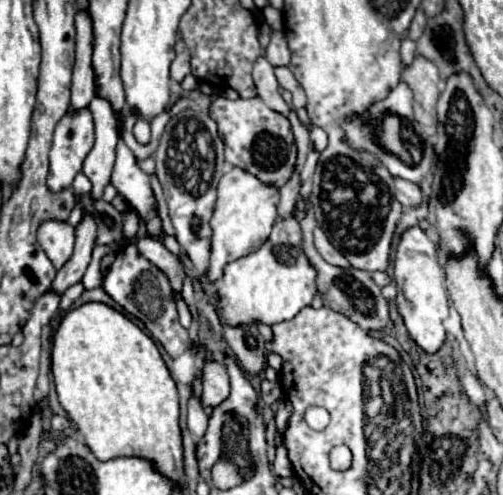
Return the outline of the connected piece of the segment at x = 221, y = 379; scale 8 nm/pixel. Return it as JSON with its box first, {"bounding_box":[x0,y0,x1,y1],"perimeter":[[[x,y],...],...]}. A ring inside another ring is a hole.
{"bounding_box":[201,358,229,408],"perimeter":[[[207,358],[205,366],[203,366],[201,382],[203,382],[201,402],[205,406],[213,408],[227,398],[227,394],[229,394],[229,376],[227,376],[227,370],[221,362],[215,362],[215,360]]]}

